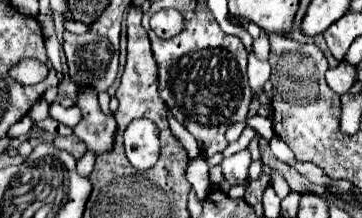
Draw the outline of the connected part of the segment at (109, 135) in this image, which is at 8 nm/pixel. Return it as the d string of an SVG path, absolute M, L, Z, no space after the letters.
M83 89L79 93L77 107L81 109L83 119L73 129L75 135L83 139L87 143L87 149L93 151L95 155L111 149L111 145L115 143L115 131L117 131L115 117L107 117L101 113L97 95L91 89Z

